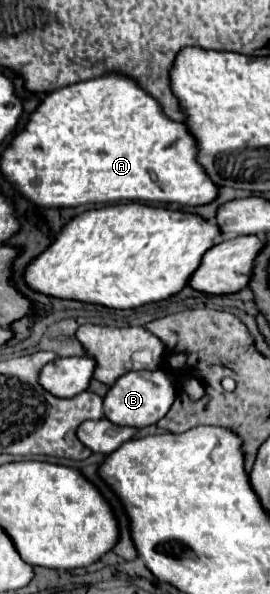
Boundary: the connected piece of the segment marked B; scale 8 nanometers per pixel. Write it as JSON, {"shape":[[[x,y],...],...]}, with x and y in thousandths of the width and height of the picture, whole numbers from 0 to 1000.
{"shape":[[[519,623],[519,626],[467,626],[393,663],[385,670],[385,694],[393,704],[437,717],[504,717],[533,721],[578,714],[637,684],[644,677],[644,643],[637,633],[607,623]]]}

